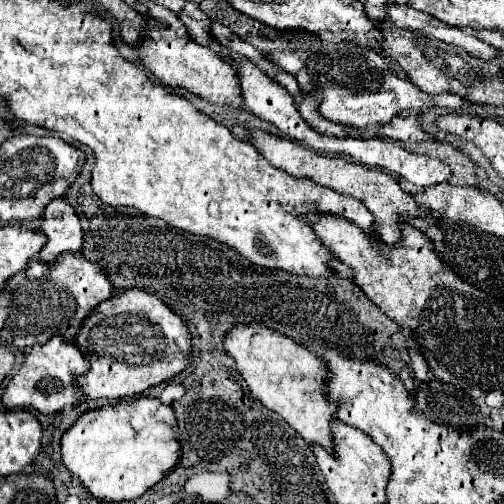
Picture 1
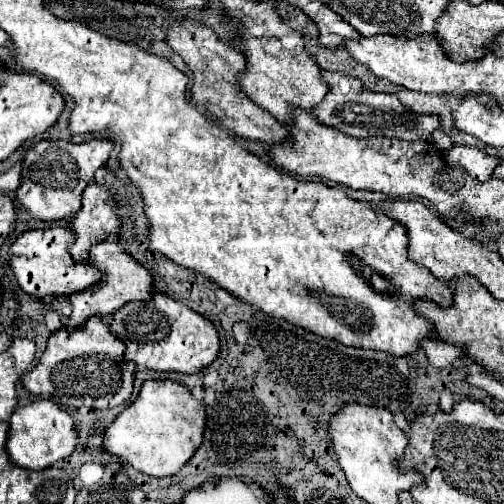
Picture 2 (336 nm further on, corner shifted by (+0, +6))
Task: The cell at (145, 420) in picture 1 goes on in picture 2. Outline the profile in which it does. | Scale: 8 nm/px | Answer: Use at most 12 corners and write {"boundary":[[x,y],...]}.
{"boundary":[[147,380],[105,450],[173,476],[201,446],[205,404]]}

